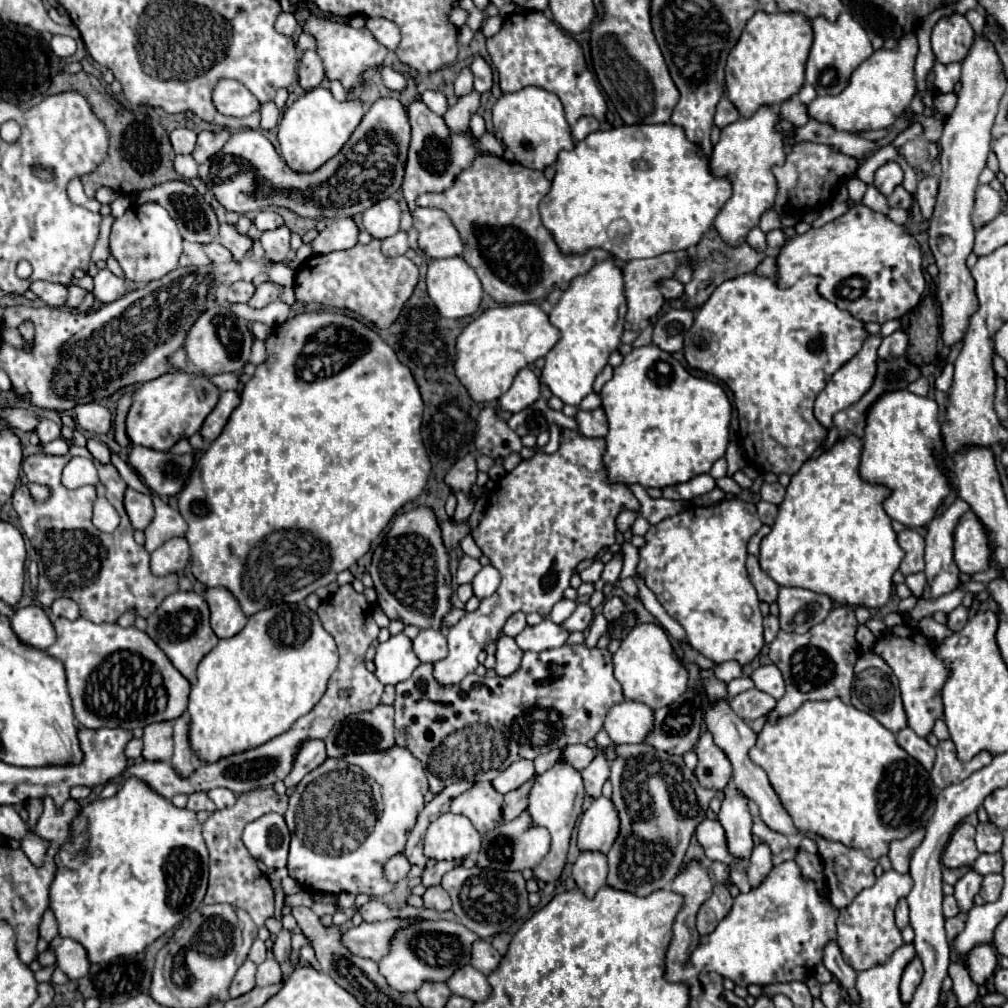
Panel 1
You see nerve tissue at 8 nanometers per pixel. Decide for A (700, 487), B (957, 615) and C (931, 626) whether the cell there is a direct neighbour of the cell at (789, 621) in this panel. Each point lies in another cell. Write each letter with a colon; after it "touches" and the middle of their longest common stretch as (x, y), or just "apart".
A: apart
B: apart
C: apart

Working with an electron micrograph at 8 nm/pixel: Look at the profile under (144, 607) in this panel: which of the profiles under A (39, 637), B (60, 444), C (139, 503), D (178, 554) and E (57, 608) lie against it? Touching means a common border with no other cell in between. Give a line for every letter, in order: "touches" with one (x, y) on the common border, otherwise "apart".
A: touches (41, 605)
B: touches (55, 455)
C: touches (126, 511)
D: touches (158, 575)
E: touches (70, 599)

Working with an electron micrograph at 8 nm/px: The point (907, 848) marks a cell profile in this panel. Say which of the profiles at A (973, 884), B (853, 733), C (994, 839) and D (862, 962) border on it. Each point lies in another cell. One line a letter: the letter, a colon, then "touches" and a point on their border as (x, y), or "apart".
A: apart
B: touches (903, 838)
C: apart
D: touches (899, 871)

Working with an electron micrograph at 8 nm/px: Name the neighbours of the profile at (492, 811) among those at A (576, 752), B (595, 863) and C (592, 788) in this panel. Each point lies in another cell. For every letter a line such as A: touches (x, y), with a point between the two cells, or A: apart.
A: apart
B: apart
C: apart

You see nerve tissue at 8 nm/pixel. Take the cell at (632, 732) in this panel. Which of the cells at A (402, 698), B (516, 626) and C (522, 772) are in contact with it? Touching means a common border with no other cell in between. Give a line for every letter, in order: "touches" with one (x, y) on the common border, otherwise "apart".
A: touches (608, 712)
B: apart
C: apart

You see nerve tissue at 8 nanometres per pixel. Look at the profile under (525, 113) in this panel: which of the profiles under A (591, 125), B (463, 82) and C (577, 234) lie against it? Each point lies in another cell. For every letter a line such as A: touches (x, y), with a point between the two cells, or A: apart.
A: touches (572, 134)
B: apart
C: touches (564, 149)

